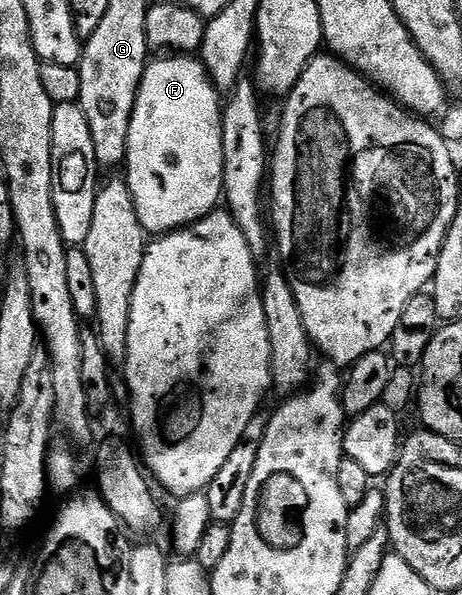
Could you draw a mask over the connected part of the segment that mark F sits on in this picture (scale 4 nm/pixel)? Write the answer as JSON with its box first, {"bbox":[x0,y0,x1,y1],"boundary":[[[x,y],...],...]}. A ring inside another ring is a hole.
{"bbox":[125,55,223,235],"boundary":[[[163,55],[160,61],[152,60],[147,70],[143,72],[143,82],[139,85],[139,94],[133,107],[133,115],[129,123],[129,139],[127,140],[127,159],[125,162],[125,180],[129,191],[133,195],[133,207],[137,213],[137,219],[141,223],[143,232],[148,235],[162,235],[171,233],[174,229],[183,229],[194,221],[208,217],[216,212],[223,196],[223,156],[221,155],[221,119],[223,110],[221,108],[221,95],[211,82],[210,75],[199,59],[191,55]]]}

